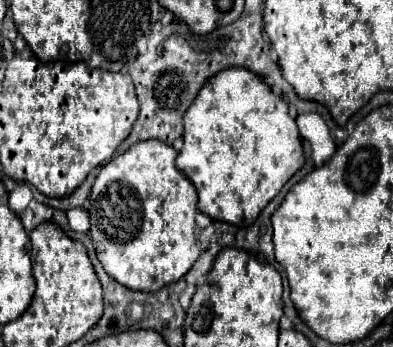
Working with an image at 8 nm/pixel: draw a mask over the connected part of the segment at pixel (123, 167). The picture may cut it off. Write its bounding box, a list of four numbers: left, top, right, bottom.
[88,140,200,292]

